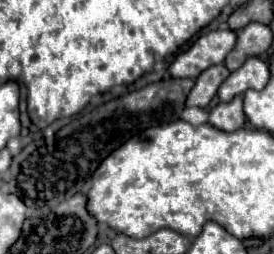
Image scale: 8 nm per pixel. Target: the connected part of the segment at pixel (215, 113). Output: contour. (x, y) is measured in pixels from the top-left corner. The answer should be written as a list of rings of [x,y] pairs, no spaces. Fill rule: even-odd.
[[[235,97],[229,103],[219,103],[209,111],[209,123],[221,131],[237,131],[245,125],[243,97]]]

